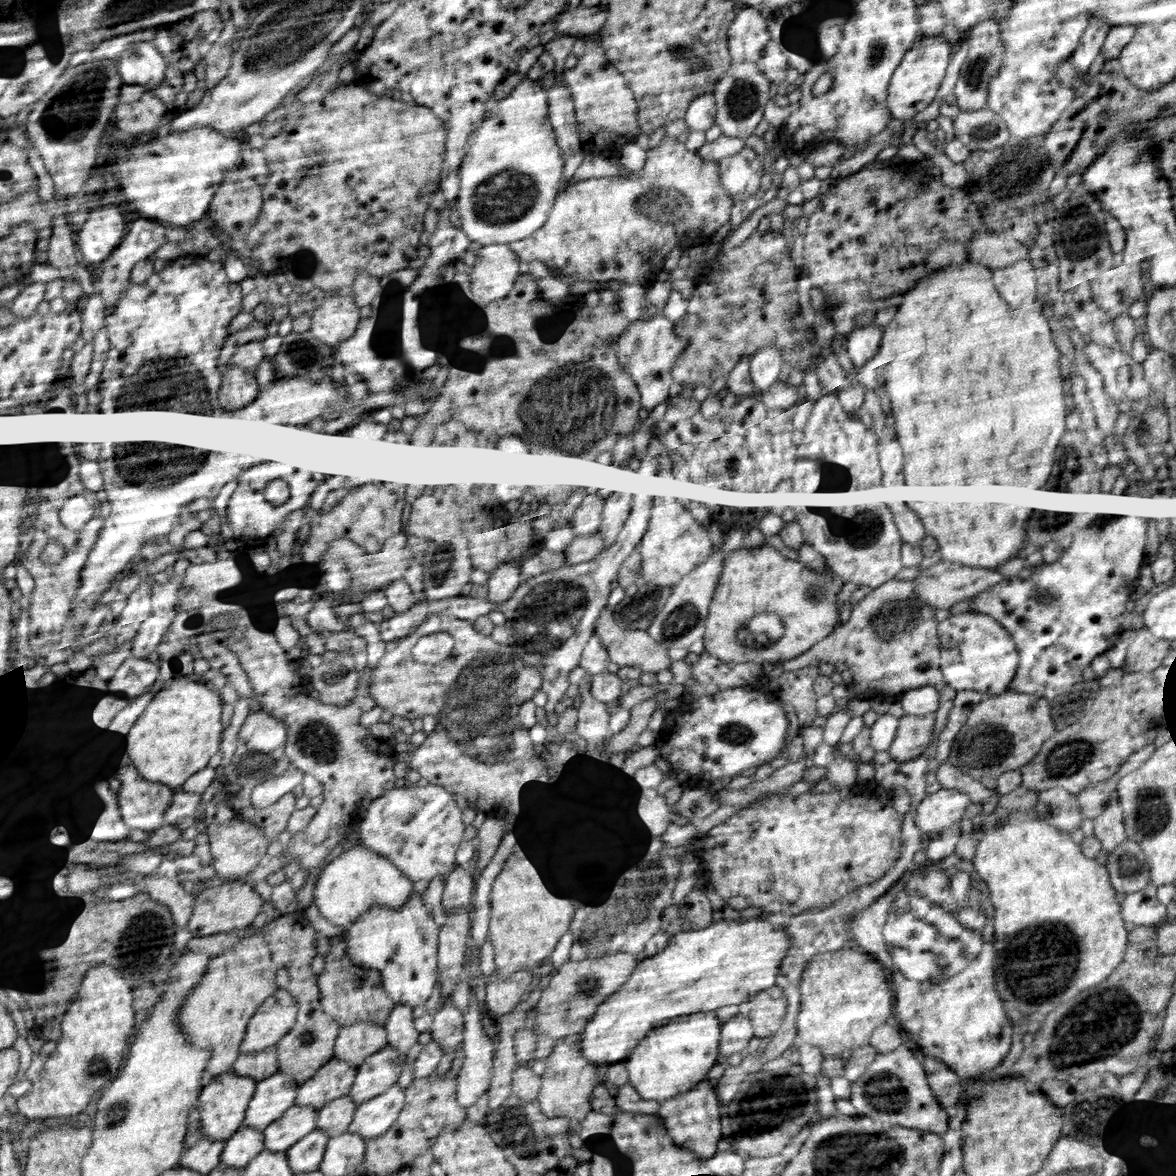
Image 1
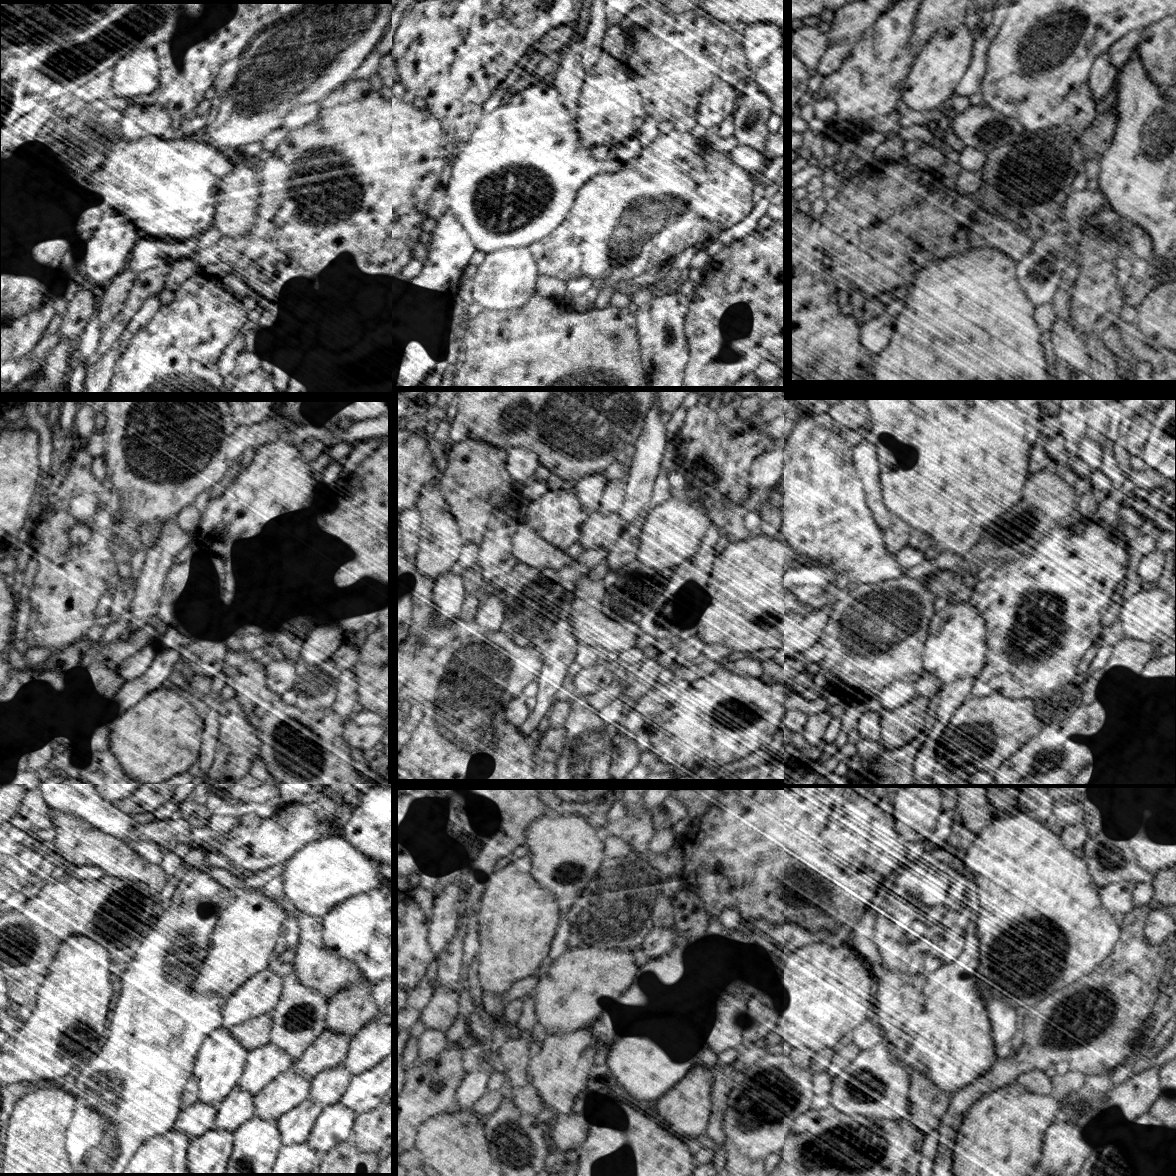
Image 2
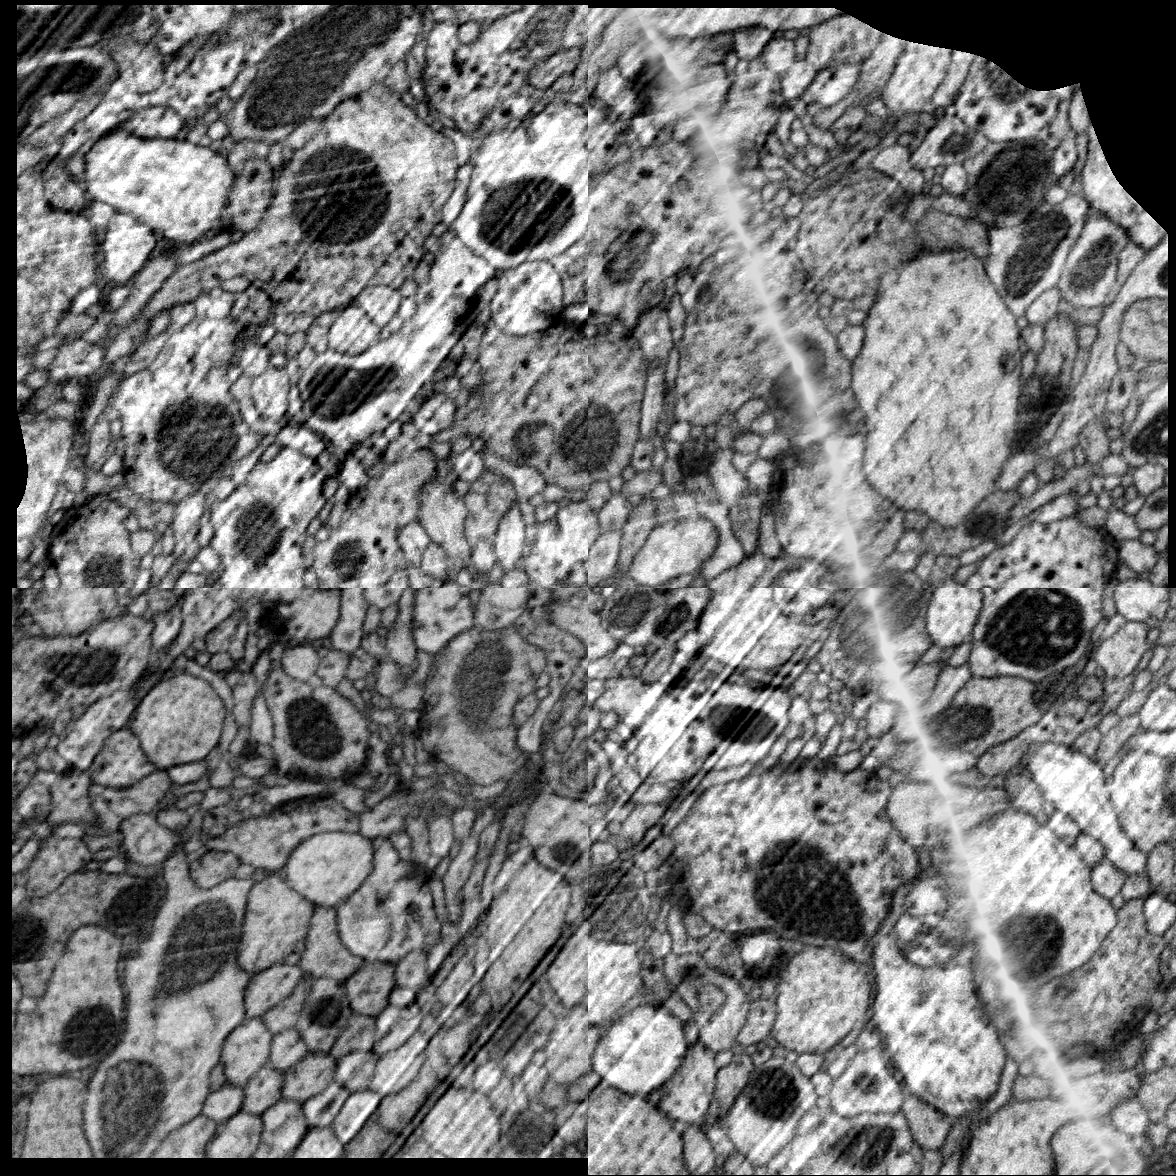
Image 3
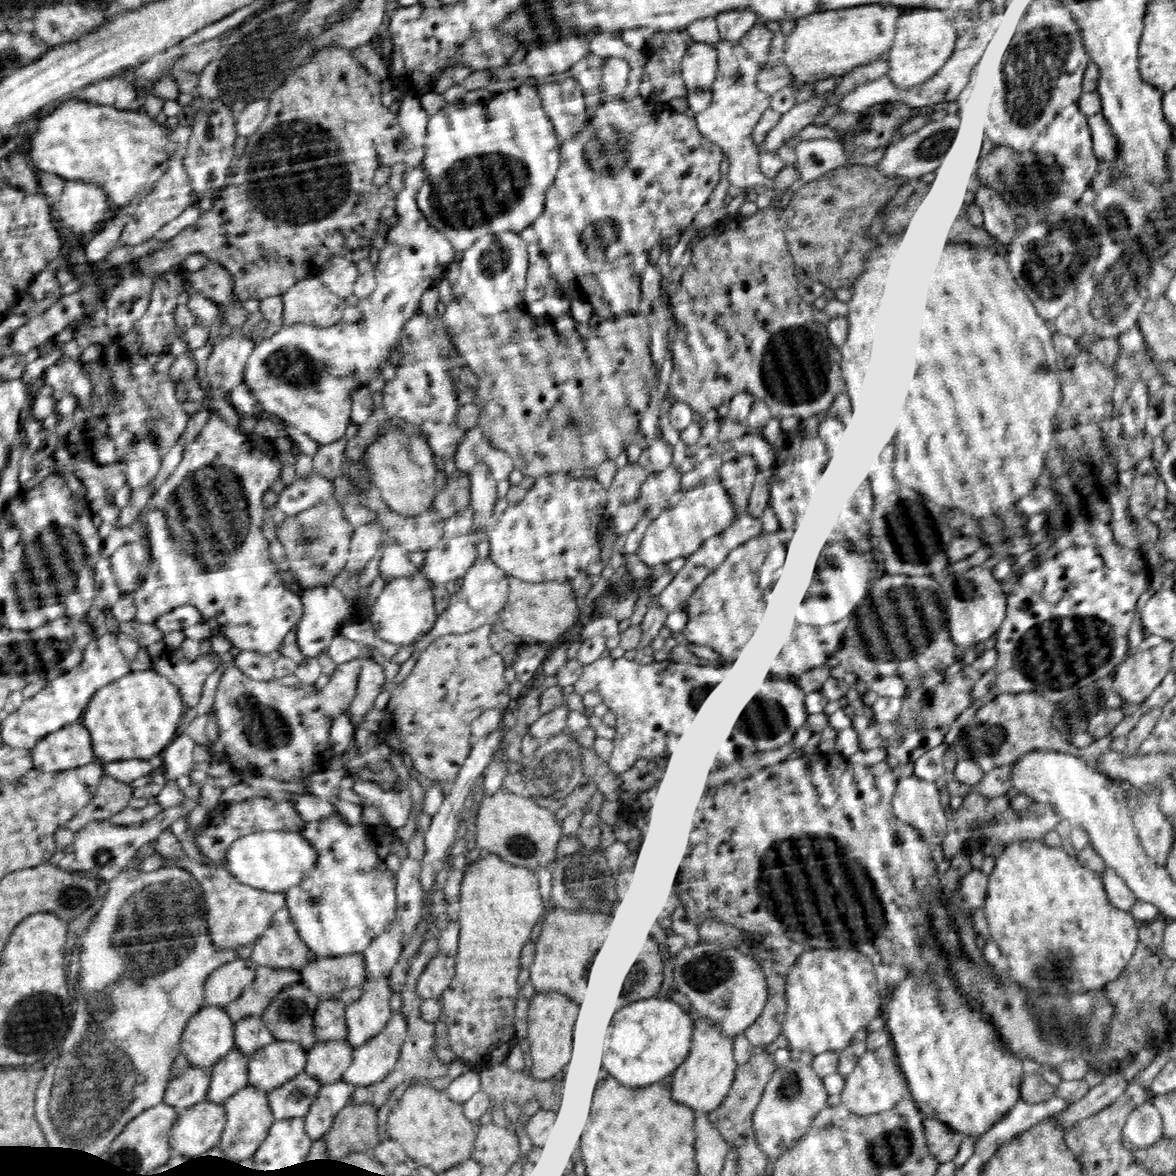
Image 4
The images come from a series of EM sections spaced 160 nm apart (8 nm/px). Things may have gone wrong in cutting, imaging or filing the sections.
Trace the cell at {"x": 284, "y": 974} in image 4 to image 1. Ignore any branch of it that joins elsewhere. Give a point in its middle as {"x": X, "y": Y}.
{"x": 262, "y": 1065}

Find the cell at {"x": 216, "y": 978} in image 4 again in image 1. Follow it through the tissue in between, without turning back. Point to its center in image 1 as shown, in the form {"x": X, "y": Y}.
{"x": 277, "y": 1018}

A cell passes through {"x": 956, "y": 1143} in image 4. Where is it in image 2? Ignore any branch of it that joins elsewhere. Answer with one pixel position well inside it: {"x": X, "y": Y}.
{"x": 930, "y": 1104}

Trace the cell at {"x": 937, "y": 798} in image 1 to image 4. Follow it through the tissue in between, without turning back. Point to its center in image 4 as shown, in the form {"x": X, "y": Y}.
{"x": 917, "y": 802}

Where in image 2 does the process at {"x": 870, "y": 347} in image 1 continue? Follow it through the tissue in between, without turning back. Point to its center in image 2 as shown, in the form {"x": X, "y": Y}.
{"x": 877, "y": 332}

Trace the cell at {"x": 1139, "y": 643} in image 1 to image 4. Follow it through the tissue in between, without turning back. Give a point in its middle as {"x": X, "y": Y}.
{"x": 1142, "y": 673}

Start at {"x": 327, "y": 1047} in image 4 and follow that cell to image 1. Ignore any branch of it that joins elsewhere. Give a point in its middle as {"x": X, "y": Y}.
{"x": 335, "y": 1118}

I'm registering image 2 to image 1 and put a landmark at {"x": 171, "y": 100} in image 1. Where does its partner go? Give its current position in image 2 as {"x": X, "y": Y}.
{"x": 185, "y": 119}

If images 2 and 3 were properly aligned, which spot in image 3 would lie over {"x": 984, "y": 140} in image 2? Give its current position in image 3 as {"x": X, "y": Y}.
{"x": 964, "y": 151}

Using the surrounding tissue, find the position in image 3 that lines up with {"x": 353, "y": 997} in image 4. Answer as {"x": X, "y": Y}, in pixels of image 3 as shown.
{"x": 386, "y": 996}

